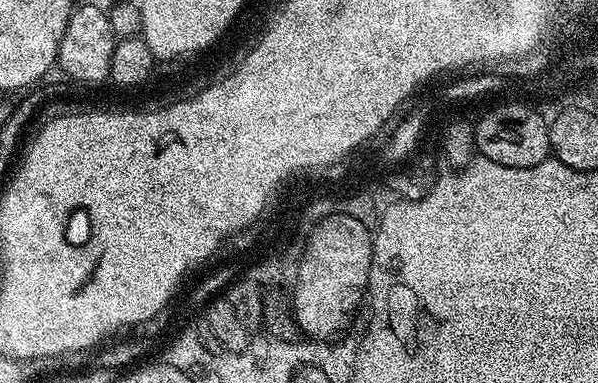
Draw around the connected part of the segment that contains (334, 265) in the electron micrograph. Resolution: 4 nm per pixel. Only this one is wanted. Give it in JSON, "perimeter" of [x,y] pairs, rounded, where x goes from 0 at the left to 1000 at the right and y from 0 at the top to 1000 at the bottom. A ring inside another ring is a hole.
{"perimeter":[[[559,567],[559,577],[545,577],[538,598],[525,606],[512,692],[505,692],[505,726],[498,731],[498,822],[508,833],[510,869],[554,880],[569,864],[602,783],[617,692],[619,629],[599,577]]]}

